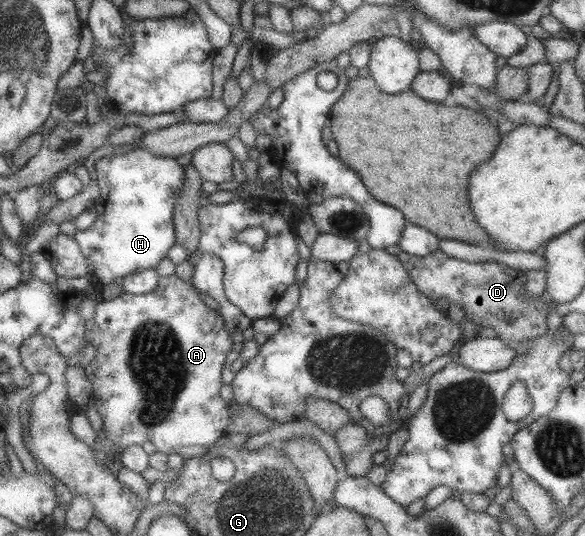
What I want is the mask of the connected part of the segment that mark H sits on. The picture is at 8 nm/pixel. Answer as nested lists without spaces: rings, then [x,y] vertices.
[[[135,147],[127,153],[111,153],[107,156],[103,156],[95,162],[95,177],[97,177],[97,184],[100,191],[100,200],[97,204],[98,211],[93,224],[84,230],[76,230],[72,235],[72,238],[78,243],[81,253],[85,256],[88,273],[90,275],[90,285],[94,287],[101,288],[105,293],[108,291],[113,291],[118,288],[121,280],[133,273],[134,271],[143,271],[144,269],[154,268],[161,259],[166,255],[166,251],[176,242],[174,238],[174,225],[172,222],[172,211],[174,206],[174,201],[180,187],[182,186],[182,177],[184,167],[179,165],[174,157],[162,156],[157,154],[152,154],[145,148]]]

